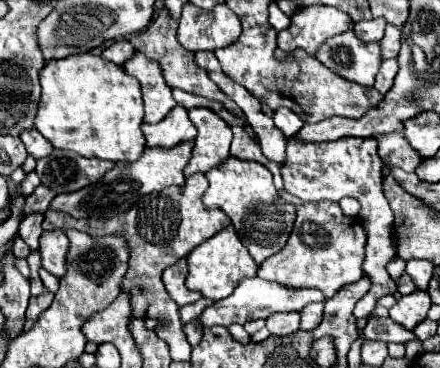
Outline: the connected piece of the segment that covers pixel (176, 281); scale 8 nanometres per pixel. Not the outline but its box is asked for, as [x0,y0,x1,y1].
[161,259,201,307]

